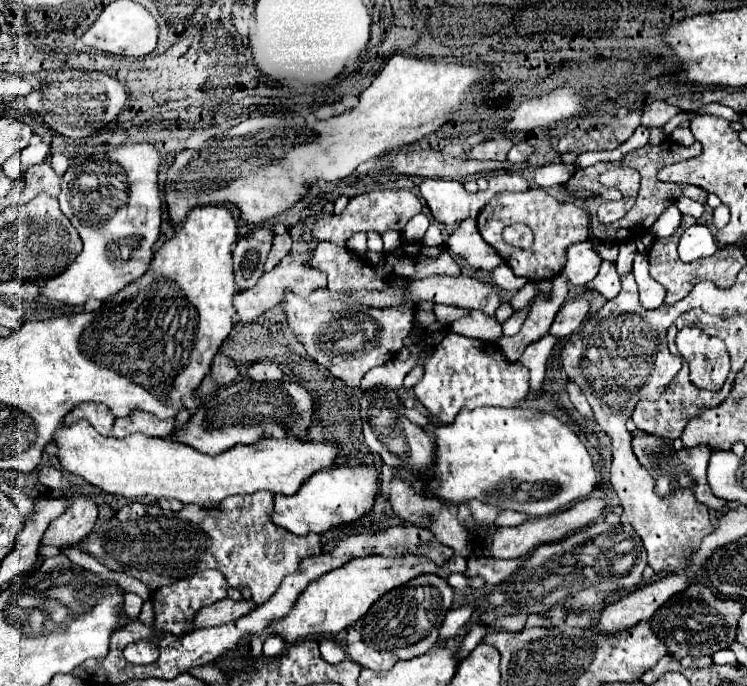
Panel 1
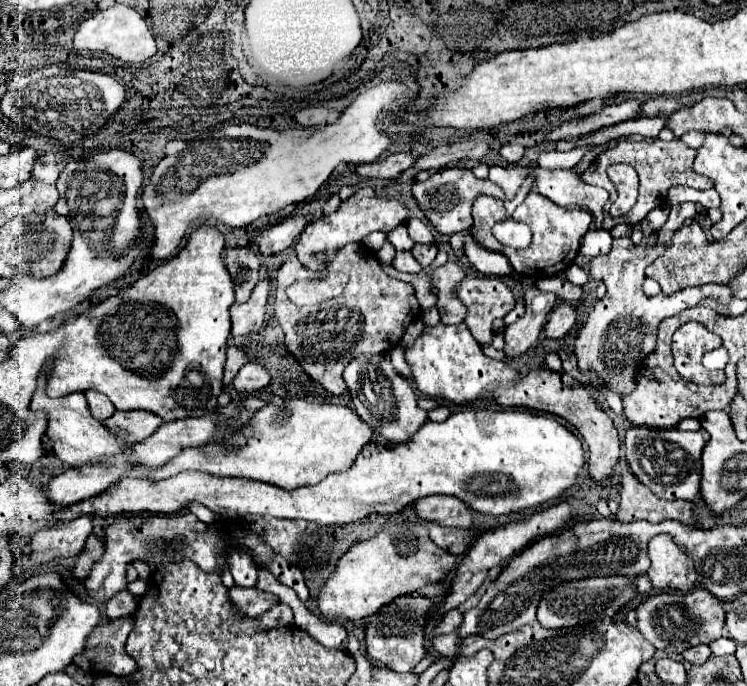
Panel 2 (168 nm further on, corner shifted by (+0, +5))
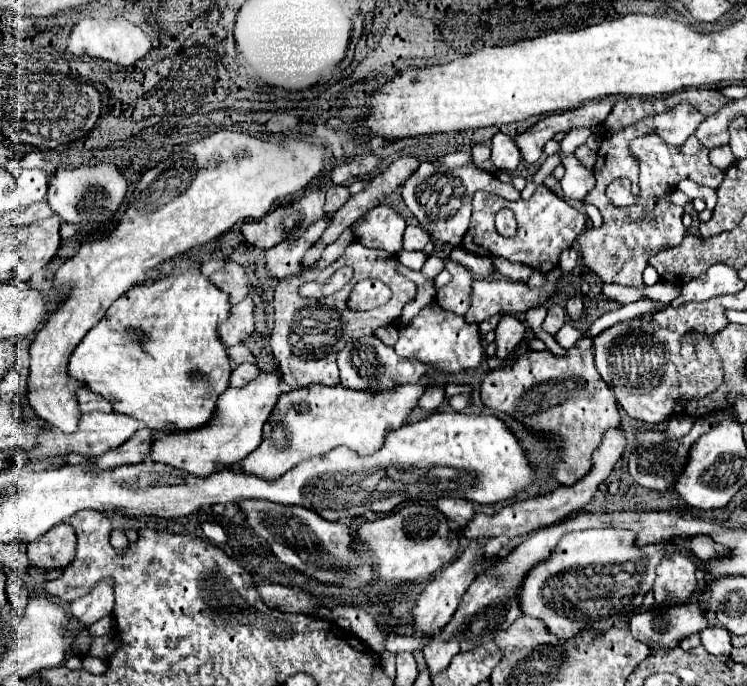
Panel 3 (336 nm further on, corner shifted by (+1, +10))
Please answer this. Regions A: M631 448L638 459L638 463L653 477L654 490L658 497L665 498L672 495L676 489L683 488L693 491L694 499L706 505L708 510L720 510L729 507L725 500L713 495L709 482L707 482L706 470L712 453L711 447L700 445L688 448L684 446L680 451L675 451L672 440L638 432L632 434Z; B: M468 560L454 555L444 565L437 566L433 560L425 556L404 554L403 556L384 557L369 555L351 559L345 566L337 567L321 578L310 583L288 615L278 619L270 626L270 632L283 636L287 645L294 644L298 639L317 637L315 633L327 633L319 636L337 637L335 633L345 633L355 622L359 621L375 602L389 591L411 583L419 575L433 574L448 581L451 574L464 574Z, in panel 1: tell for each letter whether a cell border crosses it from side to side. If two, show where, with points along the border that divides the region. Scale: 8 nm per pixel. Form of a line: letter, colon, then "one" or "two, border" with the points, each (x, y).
A: one
B: one

